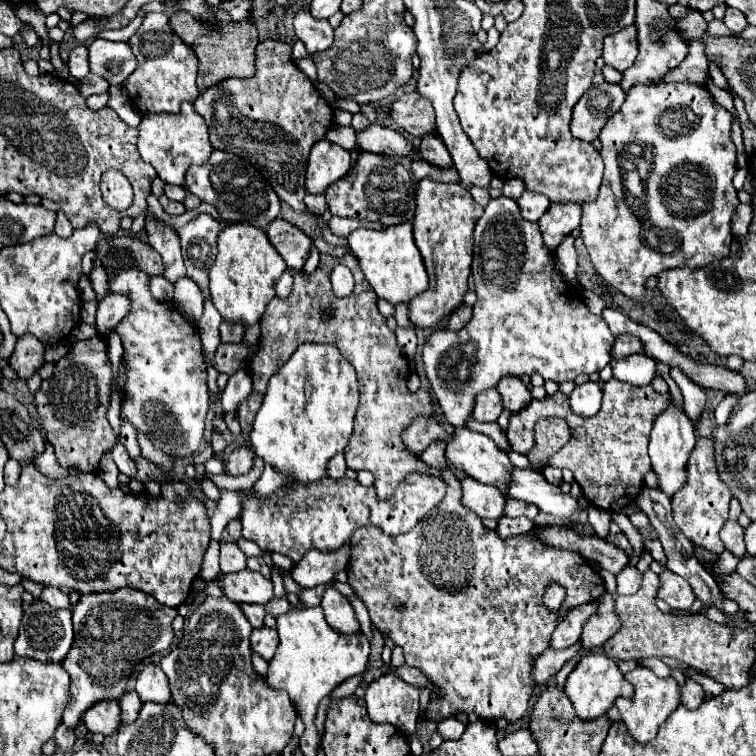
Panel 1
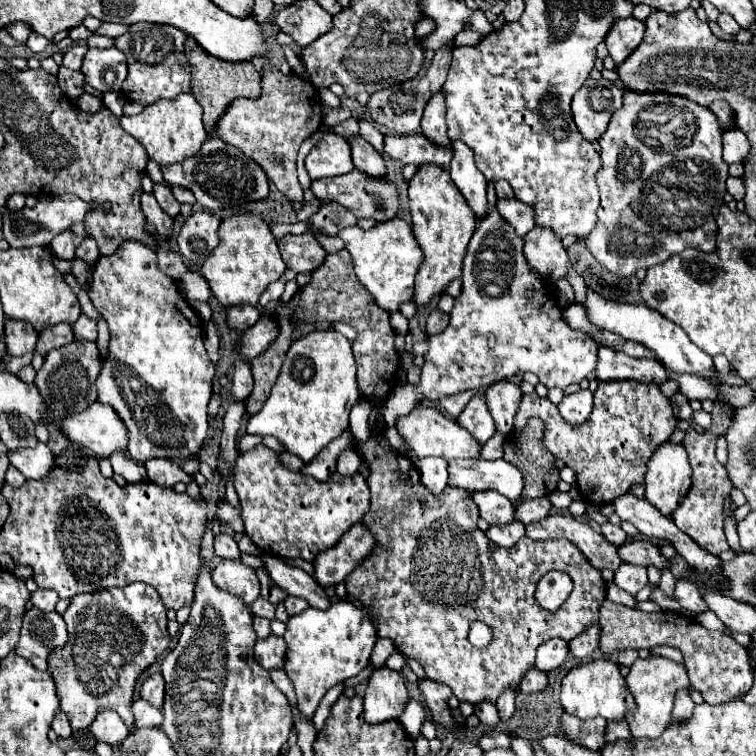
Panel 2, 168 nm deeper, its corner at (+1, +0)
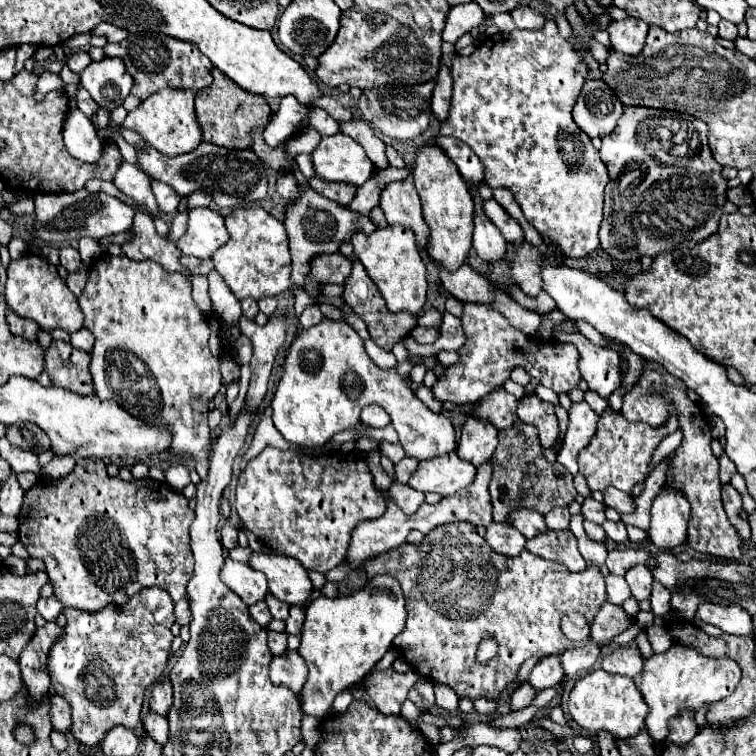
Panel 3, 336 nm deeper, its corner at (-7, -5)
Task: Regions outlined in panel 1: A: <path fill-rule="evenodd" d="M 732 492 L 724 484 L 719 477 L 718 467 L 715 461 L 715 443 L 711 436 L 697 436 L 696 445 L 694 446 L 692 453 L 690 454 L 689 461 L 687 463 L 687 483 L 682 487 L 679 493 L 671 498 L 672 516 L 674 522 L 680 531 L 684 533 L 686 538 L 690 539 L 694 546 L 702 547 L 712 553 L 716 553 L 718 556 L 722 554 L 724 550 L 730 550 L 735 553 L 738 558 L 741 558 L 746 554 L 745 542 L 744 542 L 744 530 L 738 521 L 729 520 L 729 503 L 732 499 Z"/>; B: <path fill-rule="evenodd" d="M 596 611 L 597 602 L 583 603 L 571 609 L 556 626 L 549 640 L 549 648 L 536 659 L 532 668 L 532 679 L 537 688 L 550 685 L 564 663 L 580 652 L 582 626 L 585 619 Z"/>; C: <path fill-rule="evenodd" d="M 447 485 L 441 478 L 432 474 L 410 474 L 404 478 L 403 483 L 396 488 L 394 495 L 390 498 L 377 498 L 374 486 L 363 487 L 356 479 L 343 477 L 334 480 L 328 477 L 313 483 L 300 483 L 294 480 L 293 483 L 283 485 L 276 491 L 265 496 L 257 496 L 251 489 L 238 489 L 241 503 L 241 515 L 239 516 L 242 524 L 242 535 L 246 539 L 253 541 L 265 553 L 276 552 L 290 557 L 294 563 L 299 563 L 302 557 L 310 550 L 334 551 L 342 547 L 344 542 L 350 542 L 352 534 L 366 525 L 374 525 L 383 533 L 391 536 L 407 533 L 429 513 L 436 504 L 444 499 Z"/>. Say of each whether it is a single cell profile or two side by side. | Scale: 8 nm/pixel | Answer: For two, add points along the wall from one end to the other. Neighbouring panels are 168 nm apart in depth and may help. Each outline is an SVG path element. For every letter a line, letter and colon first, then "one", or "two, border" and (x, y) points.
A: two, border (728, 519), (719, 531), (721, 543), (725, 549)
B: two, border (578, 643), (576, 642), (565, 649), (549, 648)
C: one

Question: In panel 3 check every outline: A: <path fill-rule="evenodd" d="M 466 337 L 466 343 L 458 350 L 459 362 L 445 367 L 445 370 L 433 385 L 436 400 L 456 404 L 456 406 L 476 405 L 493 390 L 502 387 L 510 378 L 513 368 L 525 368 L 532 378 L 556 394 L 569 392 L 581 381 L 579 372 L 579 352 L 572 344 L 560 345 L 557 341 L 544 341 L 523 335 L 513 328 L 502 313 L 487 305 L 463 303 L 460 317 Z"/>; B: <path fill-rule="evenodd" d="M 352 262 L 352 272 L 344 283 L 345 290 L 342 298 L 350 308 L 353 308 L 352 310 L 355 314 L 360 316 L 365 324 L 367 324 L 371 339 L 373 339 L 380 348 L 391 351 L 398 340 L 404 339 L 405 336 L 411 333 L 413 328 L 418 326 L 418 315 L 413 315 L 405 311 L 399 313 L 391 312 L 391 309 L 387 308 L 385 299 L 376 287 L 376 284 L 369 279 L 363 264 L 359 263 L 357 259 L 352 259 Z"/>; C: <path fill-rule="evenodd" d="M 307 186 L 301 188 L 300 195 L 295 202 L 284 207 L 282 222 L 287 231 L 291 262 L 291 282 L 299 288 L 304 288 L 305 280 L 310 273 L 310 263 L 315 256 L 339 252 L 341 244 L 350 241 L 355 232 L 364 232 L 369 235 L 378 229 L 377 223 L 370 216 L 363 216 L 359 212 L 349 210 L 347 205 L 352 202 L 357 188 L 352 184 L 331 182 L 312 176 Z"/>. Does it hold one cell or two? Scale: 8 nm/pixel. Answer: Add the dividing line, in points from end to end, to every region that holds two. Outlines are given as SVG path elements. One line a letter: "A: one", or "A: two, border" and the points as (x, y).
A: one
B: one
C: two, border (308, 187), (327, 198), (346, 207)

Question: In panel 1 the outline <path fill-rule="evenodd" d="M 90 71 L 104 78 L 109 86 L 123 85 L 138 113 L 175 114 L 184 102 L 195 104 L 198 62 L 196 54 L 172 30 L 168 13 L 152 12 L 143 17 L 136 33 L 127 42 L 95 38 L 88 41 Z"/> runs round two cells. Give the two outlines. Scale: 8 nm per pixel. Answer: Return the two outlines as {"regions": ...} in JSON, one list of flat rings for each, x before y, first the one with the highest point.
{"regions":[[[168,13,146,14,139,29,127,43,136,57,137,67,126,78,123,86,138,113,142,116,155,113,175,114,180,112,180,106,184,102,195,104,199,94,196,84,196,54,172,30]],[[95,38,88,41,90,71,104,78,109,86,123,85,137,67,136,57,127,42]]]}

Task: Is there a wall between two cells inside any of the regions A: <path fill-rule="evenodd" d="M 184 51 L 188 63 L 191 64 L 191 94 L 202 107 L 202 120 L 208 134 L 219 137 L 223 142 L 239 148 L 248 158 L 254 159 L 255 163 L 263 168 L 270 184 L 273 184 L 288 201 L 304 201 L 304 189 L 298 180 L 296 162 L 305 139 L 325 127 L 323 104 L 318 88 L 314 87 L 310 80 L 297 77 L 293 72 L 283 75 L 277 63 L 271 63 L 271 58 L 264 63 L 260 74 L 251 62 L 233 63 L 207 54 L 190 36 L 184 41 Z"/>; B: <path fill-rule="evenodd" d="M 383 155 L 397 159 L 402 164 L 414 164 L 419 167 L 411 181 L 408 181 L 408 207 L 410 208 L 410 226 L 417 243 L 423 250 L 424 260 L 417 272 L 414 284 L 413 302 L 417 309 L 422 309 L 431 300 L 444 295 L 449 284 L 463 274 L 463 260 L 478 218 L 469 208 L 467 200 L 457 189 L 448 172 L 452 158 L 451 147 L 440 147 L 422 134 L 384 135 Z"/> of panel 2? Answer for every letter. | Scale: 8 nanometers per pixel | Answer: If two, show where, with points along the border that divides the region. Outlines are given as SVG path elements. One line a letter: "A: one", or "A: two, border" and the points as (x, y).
A: two, border (260, 74), (261, 87), (258, 96), (236, 98), (215, 122), (213, 127), (214, 135)
B: two, border (417, 165), (430, 162), (446, 167)

